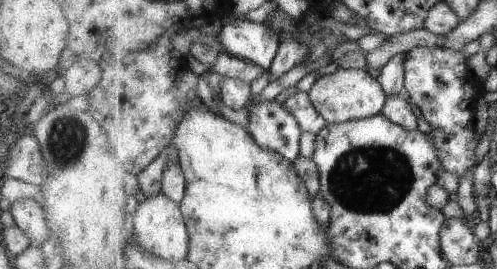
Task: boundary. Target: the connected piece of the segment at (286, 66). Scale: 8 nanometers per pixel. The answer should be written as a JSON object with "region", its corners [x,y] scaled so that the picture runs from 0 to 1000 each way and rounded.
{"region":[[[581,123],[563,130],[563,182],[549,219],[547,242],[537,260],[541,305],[561,297],[569,275],[577,275],[590,245],[612,230],[620,201],[620,178],[592,145]]]}

